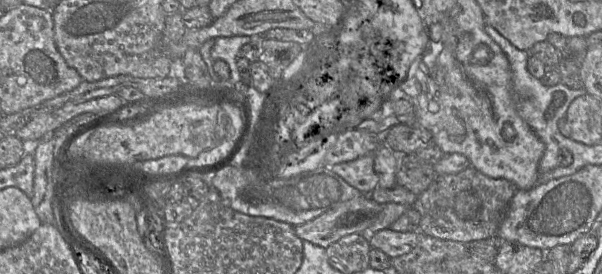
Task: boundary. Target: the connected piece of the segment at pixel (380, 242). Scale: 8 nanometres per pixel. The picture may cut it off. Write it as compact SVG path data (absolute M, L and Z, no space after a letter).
M386 228L377 232L370 240L371 248L380 249L390 258L409 253L421 240L423 234L417 232L397 232Z

